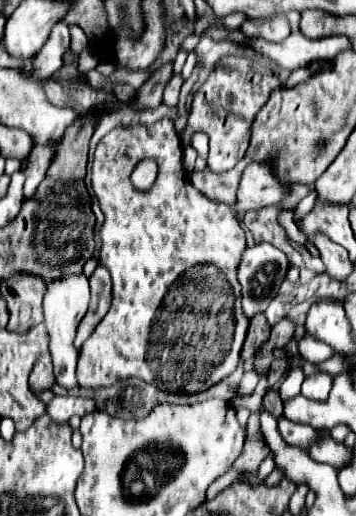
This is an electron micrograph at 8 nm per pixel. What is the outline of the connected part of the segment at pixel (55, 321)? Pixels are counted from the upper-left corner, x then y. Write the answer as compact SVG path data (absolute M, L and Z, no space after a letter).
M77 274L77 278L65 278L65 282L47 282L47 294L43 302L43 310L45 310L43 324L49 336L49 352L53 360L55 382L67 390L77 386L77 378L75 378L77 350L73 346L73 340L75 340L75 330L87 312L87 304L89 304L89 282L85 274Z

